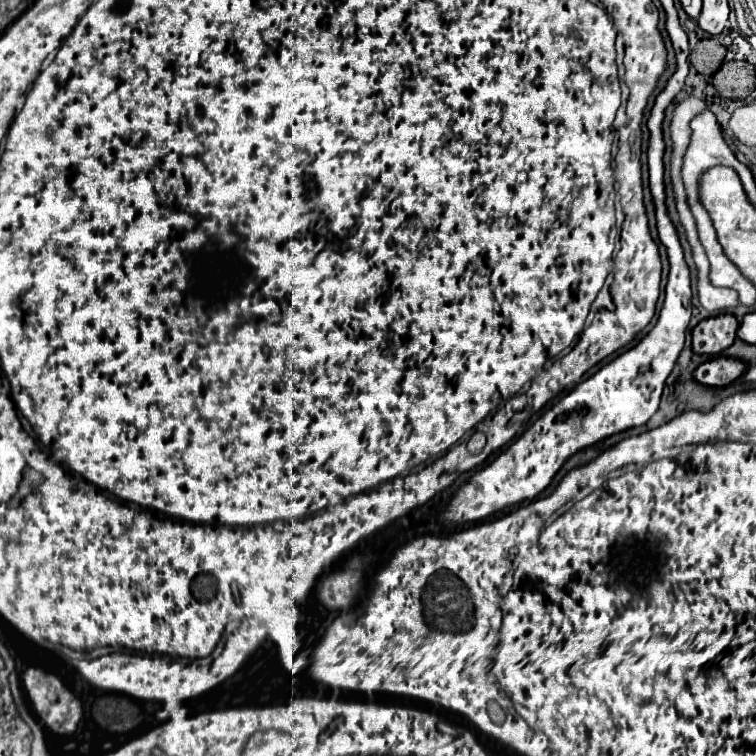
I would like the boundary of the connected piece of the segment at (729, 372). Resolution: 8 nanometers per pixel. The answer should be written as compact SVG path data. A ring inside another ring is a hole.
M720 357L720 359L712 359L712 361L702 363L692 373L692 377L700 385L706 385L706 387L726 387L734 379L738 379L744 371L746 371L746 363L742 363L738 359Z

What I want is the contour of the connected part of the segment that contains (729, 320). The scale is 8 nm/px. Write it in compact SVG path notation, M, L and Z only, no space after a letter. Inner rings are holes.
M718 315L700 321L694 327L692 351L698 355L718 355L728 349L738 331L738 321L734 315Z

